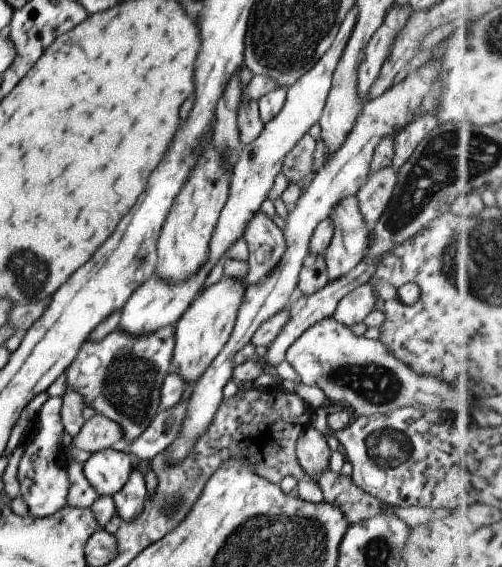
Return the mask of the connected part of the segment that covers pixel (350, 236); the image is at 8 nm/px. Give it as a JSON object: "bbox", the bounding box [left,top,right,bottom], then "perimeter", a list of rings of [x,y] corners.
{"bbox":[325,194,372,281],"perimeter":[[[357,194],[343,198],[329,214],[333,238],[327,247],[325,262],[329,281],[349,274],[363,260],[370,244],[372,227],[363,220]]]}

